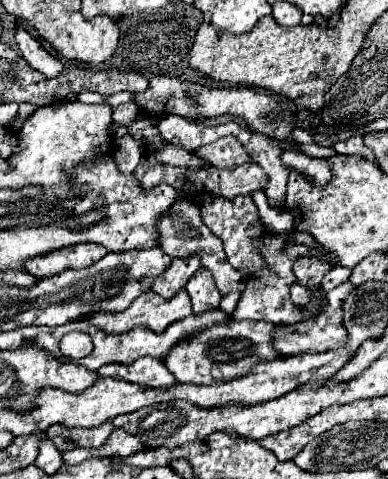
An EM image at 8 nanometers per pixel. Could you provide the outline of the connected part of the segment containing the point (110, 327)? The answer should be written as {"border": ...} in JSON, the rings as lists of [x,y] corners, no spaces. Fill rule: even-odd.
{"border":[[[146,291],[122,313],[90,313],[90,317],[84,317],[82,321],[96,325],[104,333],[126,333],[134,327],[146,327],[154,333],[162,333],[166,325],[188,315],[192,315],[192,307],[186,291],[180,291],[178,297],[172,297],[170,301],[162,299],[154,291]]]}

